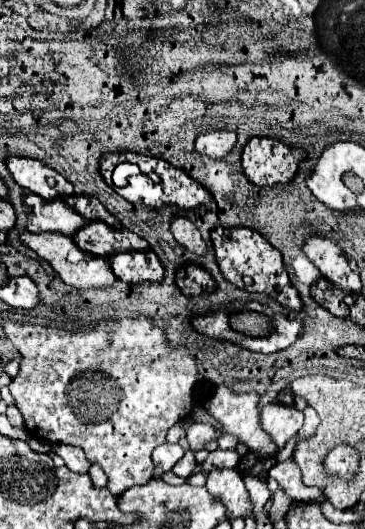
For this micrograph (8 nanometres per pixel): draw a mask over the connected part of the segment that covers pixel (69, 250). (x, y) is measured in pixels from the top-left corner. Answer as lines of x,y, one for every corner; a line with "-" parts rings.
25,231
21,235
21,243
25,243
29,249
33,249
39,257
43,257
57,273
59,277
75,287
75,289
89,289
89,287
109,287
117,281
111,265
109,265
109,257
101,257
101,255
91,255
81,251
75,241
71,237
65,237
61,233
29,233

